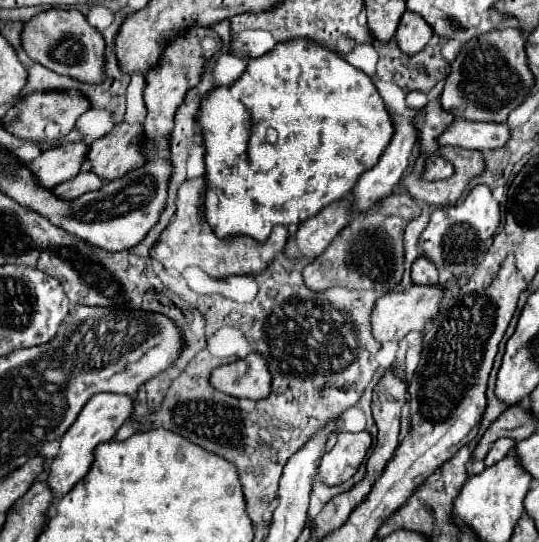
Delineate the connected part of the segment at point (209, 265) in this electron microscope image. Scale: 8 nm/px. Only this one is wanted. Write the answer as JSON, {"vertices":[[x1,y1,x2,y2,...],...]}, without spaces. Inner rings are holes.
{"vertices":[[204,177,188,179,188,181,182,183,182,187,178,189,178,211,176,211,176,215,174,215,174,221,168,223,168,227,160,233,156,245,152,247,152,251,150,251,150,257,152,257,152,259,160,261,166,269,178,269,178,271,182,271,182,269,188,267,188,265,198,265,198,267,204,269,210,277,214,277,214,279,224,279,224,277,228,277,228,275,260,273,260,271,264,271,264,269,268,267,268,263,270,263,278,253,282,253,282,249,284,249,284,245,286,245,284,237,288,237,288,229,286,229,284,225,276,225,266,241,256,241,256,239,248,237,248,235,234,235,234,237,226,237,226,239,216,237,214,231,212,231,210,225,208,225,206,217,204,217,204,205,202,205,204,195,206,195,206,179,204,179]]}

